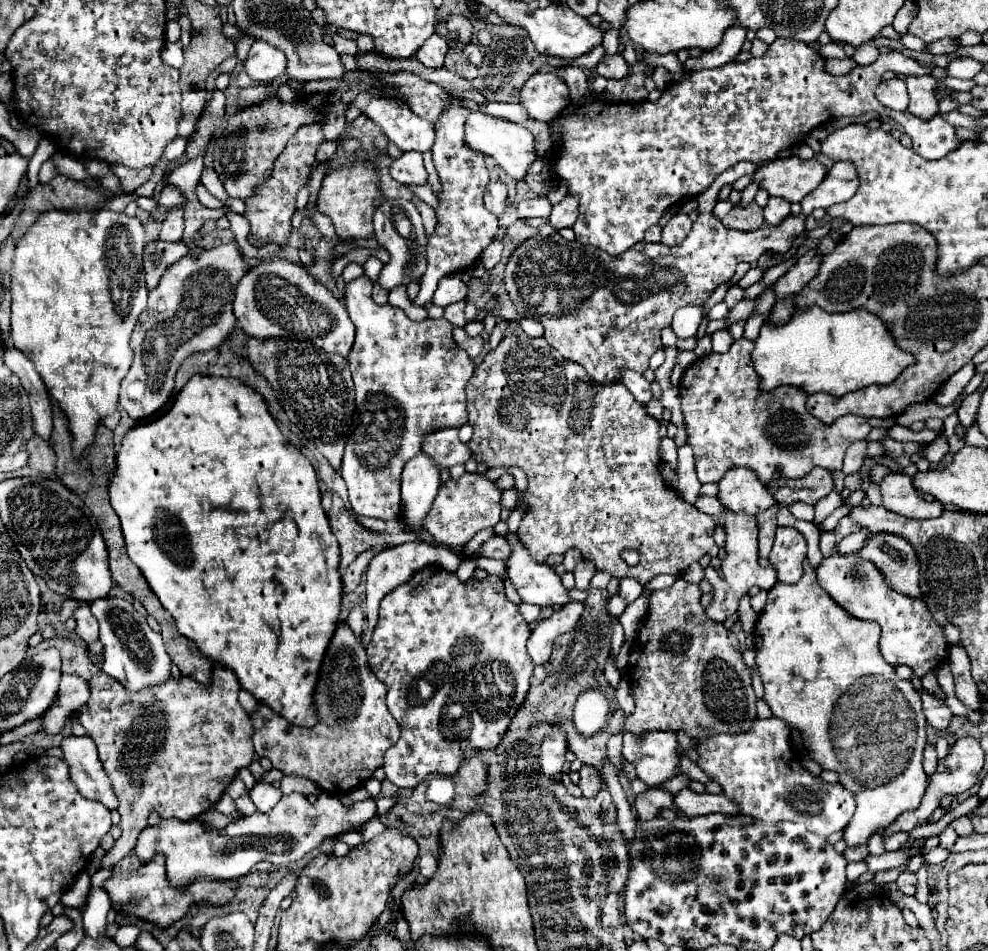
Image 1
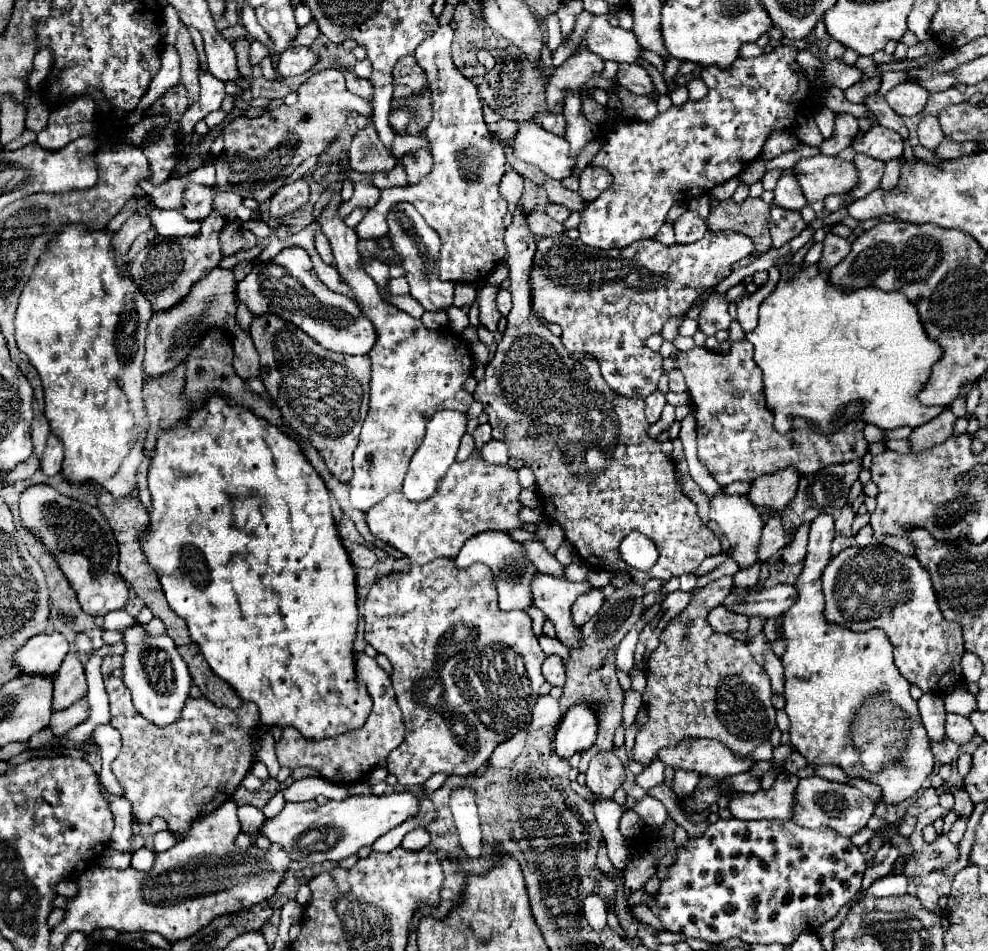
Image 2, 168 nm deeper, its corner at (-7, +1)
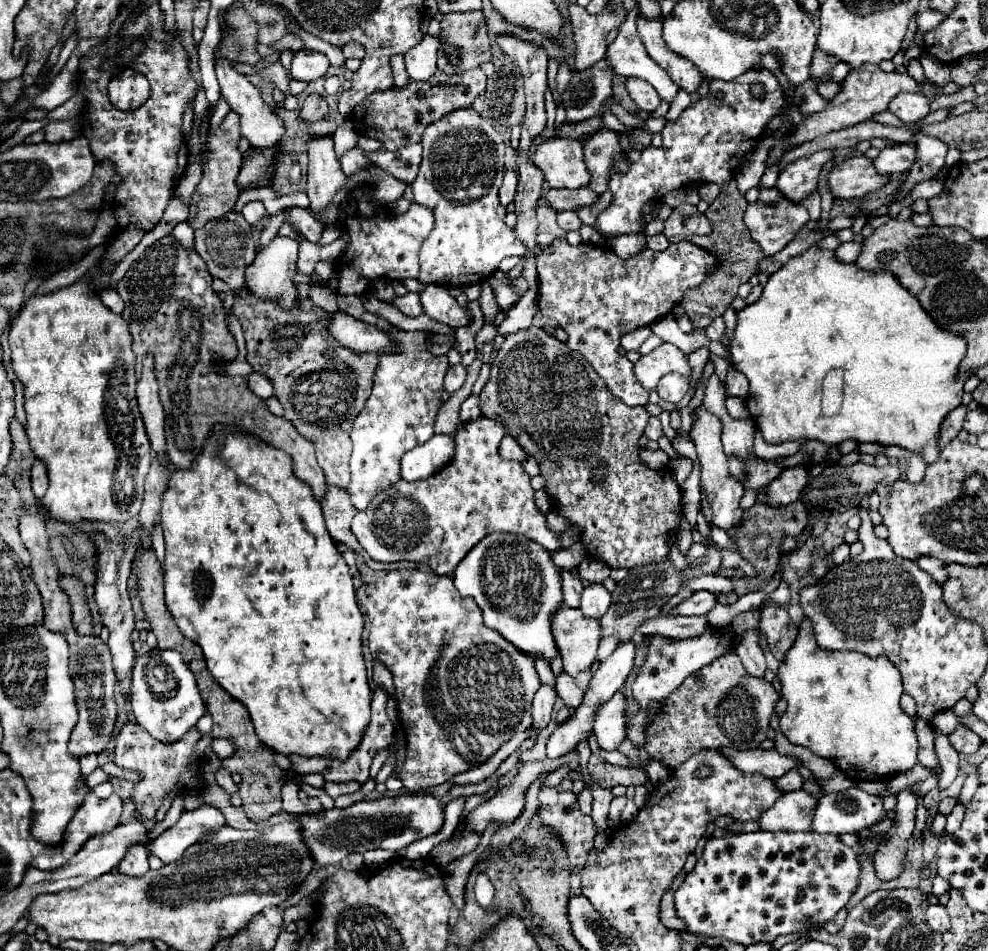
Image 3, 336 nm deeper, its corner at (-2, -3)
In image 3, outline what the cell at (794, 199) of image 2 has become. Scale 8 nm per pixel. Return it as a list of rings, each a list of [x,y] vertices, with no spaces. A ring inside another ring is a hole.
[[[819,150],[811,156],[797,158],[795,162],[787,164],[777,180],[777,188],[793,202],[805,200],[815,188],[825,162],[833,160],[833,150]]]

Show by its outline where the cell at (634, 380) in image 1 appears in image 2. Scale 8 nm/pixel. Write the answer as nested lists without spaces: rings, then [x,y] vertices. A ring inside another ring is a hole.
[[[660,390],[652,392],[652,394],[646,398],[646,418],[648,418],[650,424],[660,418],[664,406],[666,406],[666,398],[664,398],[664,394],[662,394]]]

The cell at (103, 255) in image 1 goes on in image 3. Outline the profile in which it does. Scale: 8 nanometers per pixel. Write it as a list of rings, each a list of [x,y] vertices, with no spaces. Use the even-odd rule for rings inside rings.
[[[79,280],[53,294],[31,298],[11,324],[7,340],[15,376],[25,388],[25,432],[35,458],[47,468],[49,490],[41,504],[49,510],[51,518],[65,524],[119,524],[137,516],[151,464],[151,444],[135,400],[137,378],[129,322],[103,306],[87,282]]]

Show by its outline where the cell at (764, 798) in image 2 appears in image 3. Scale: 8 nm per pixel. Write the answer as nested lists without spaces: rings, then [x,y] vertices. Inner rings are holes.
[[[805,790],[785,792],[767,812],[759,816],[759,824],[763,830],[771,832],[811,832],[815,804],[817,796]]]

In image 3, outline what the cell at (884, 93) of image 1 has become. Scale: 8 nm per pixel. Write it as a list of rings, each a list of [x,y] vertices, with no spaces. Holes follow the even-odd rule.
[[[899,94],[891,100],[889,110],[905,124],[915,124],[931,112],[929,100],[923,94]]]

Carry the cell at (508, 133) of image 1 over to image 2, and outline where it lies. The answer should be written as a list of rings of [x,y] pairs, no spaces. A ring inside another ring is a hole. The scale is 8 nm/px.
[[[520,122],[514,138],[504,140],[498,134],[490,134],[494,142],[510,148],[518,160],[524,160],[540,168],[550,178],[562,180],[572,174],[576,158],[570,158],[568,142],[540,128],[536,122]]]

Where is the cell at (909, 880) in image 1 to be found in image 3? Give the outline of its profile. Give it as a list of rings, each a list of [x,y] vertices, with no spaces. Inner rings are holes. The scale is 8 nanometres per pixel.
[[[933,904],[933,906],[927,908],[927,922],[929,922],[931,930],[933,932],[939,932],[939,934],[947,932],[947,928],[951,926],[949,916],[947,916],[947,910],[941,904]]]

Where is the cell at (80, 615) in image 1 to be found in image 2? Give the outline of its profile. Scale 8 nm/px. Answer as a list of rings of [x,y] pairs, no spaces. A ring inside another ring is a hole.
[[[116,610],[104,616],[104,630],[124,631],[134,624],[135,619],[125,610]]]

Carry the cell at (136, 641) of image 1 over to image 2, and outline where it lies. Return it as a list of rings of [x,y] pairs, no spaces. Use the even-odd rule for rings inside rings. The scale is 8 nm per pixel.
[[[134,622],[122,632],[122,642],[126,652],[122,654],[122,680],[132,692],[132,702],[136,710],[158,726],[168,726],[178,720],[180,710],[188,698],[188,690],[192,684],[190,672],[184,660],[178,654],[174,640],[168,634],[150,636],[142,622]]]

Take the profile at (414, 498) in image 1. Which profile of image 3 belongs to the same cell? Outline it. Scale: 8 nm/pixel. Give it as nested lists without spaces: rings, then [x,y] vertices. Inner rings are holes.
[[[435,434],[425,444],[409,450],[401,460],[401,476],[405,480],[421,480],[443,468],[451,460],[455,444],[451,436]]]

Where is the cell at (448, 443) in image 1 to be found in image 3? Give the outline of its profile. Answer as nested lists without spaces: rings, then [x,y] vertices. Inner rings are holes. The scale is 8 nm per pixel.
[[[505,436],[501,442],[501,454],[509,460],[525,460],[527,454],[523,452],[523,448],[519,446],[519,442],[513,436]]]

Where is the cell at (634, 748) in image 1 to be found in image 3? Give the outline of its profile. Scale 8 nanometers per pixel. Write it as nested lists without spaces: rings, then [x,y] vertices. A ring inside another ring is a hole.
[[[727,748],[721,750],[741,772],[761,772],[767,778],[781,778],[789,770],[795,770],[801,766],[797,756],[785,756],[779,754],[775,748],[773,750],[733,750],[729,752]]]

